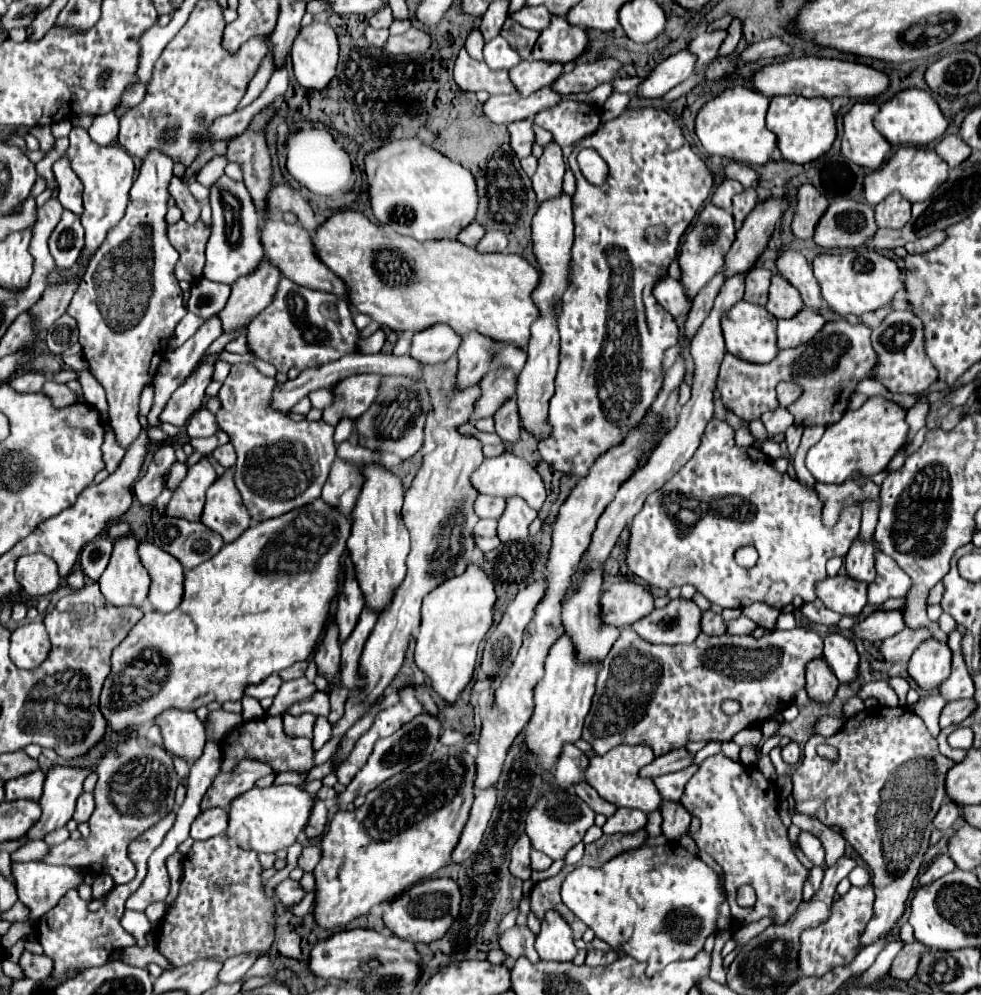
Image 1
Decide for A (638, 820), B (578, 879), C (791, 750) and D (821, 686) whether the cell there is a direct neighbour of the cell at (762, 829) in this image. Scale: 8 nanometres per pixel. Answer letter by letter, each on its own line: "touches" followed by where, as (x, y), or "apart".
A: apart
B: touches (725, 891)
C: apart
D: apart

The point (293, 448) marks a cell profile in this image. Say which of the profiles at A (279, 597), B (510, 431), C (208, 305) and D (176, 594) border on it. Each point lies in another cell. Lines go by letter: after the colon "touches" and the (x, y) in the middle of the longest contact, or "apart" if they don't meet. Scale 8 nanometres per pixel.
A: touches (288, 512)
B: apart
C: apart
D: apart

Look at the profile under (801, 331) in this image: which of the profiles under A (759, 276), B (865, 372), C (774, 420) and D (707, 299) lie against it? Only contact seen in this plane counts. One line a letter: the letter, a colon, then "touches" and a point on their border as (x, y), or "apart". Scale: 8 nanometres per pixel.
A: apart
B: touches (808, 341)
C: apart
D: apart

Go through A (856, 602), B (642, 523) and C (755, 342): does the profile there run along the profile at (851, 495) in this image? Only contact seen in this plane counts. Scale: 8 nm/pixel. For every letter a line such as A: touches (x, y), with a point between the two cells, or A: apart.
A: apart
B: touches (839, 514)
C: apart

